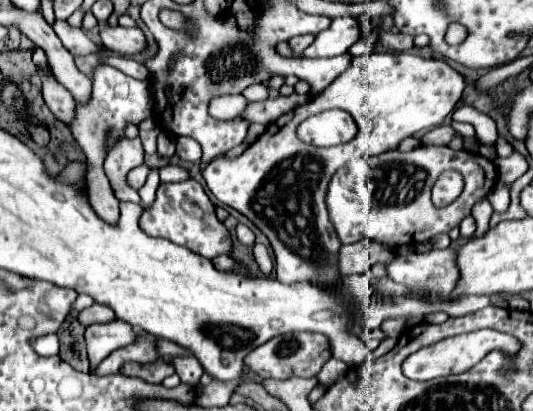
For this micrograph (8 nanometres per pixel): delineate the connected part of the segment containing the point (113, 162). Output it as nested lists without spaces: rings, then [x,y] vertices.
[[[124,138],[124,142],[120,142],[120,146],[116,146],[116,150],[112,150],[112,154],[108,154],[108,158],[104,162],[104,170],[106,170],[106,176],[110,180],[110,186],[112,186],[118,202],[140,200],[138,192],[128,184],[126,176],[134,166],[140,166],[142,162],[144,162],[144,150],[140,144],[140,138],[136,138],[136,140]]]

